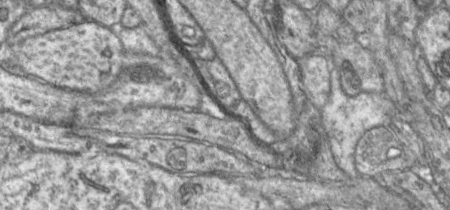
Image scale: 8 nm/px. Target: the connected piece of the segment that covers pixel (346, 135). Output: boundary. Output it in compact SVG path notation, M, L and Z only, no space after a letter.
M329 60L330 70L330 96L327 103L320 110L322 132L327 135L330 149L335 163L348 176L354 178L361 176L355 167L355 148L361 136L368 130L377 126L386 126L390 119L397 114L397 106L382 93L361 92L355 96L347 95L340 83L338 69Z

